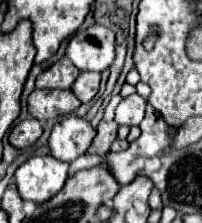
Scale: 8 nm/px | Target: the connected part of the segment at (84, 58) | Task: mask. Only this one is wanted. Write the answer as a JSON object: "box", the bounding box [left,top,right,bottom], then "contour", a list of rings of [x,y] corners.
{"box":[67,25,115,71],"contour":[[[91,25],[69,37],[67,59],[79,71],[103,71],[115,59],[115,33],[103,25]]]}

